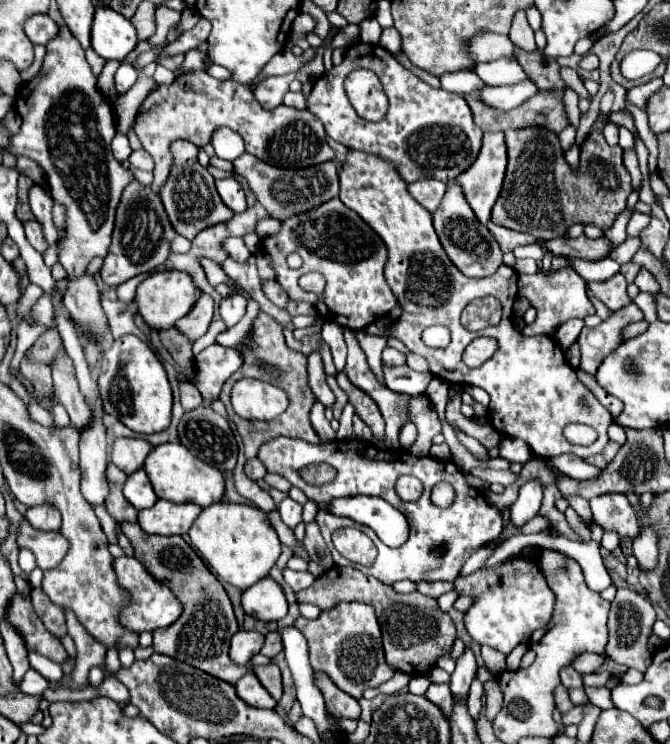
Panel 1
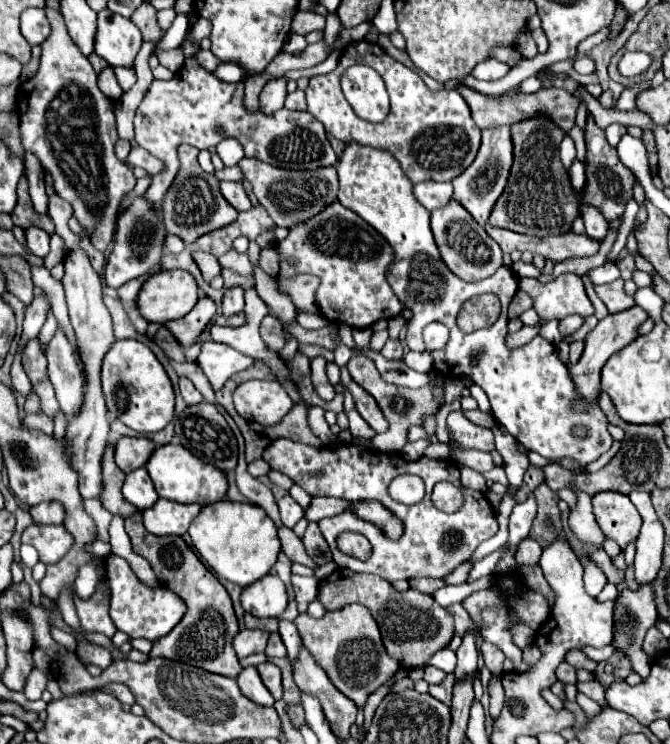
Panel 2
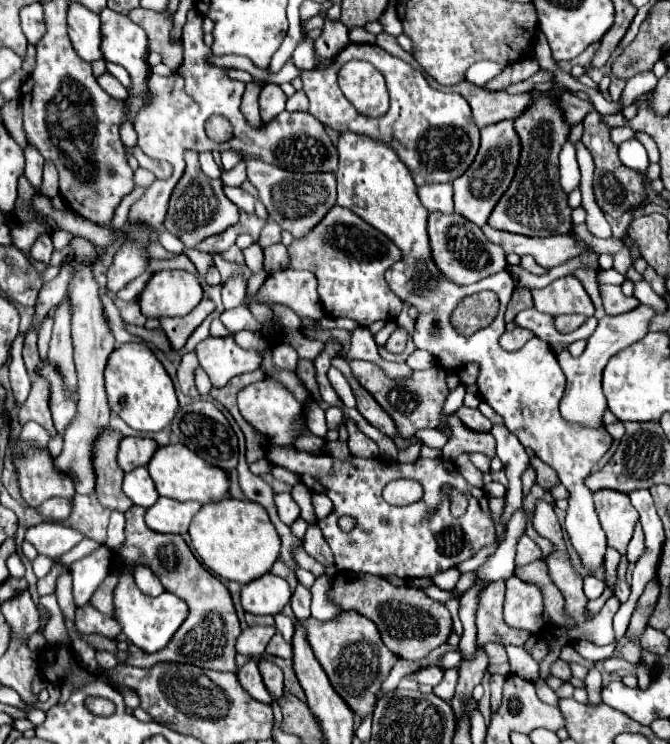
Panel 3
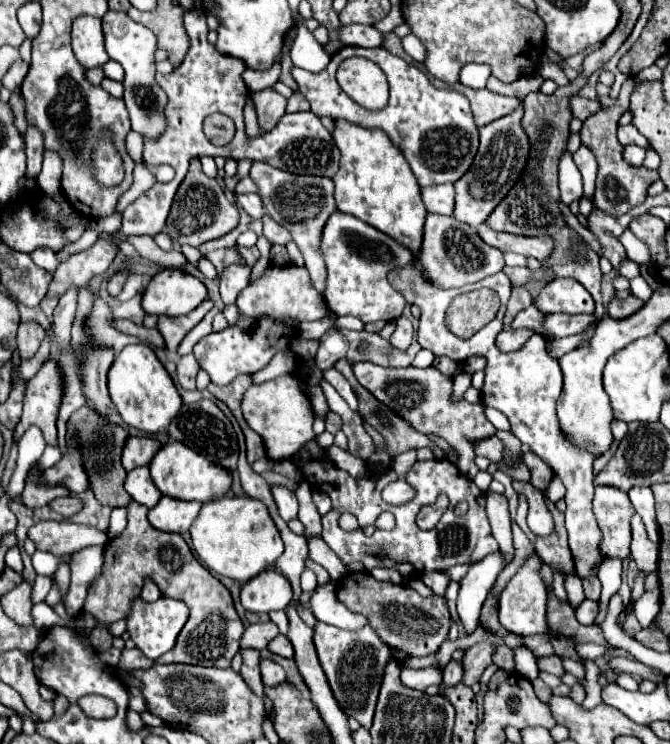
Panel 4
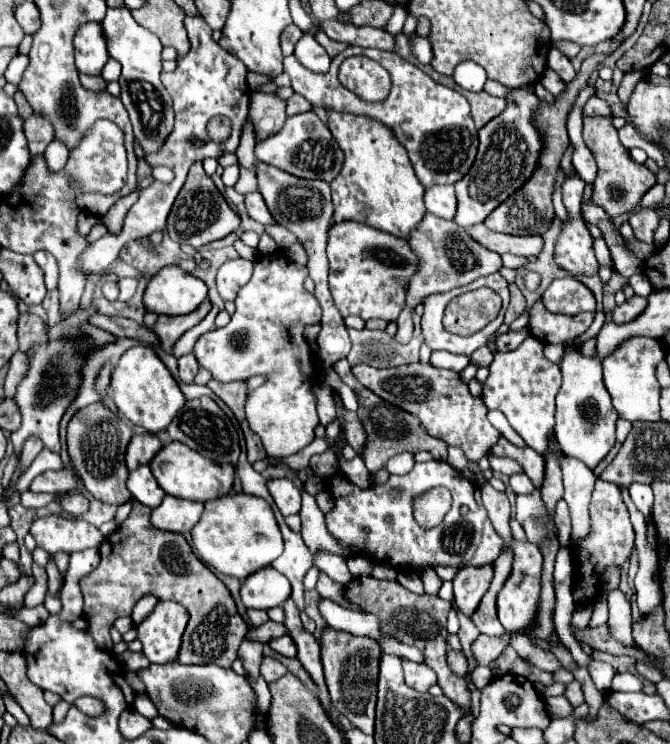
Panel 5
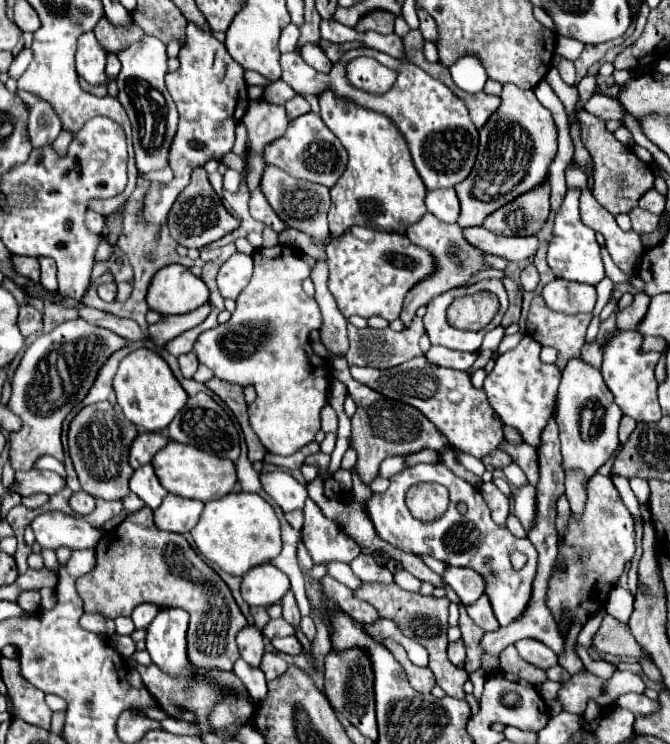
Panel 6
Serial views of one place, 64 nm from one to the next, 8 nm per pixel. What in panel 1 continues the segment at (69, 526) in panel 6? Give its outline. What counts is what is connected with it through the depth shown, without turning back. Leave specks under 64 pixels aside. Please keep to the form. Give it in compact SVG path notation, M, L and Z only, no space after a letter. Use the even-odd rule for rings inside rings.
M24 518L18 526L18 548L26 548L36 556L36 566L40 570L50 570L60 564L64 554L68 552L68 542L60 536L60 532L36 532L30 528L28 520Z

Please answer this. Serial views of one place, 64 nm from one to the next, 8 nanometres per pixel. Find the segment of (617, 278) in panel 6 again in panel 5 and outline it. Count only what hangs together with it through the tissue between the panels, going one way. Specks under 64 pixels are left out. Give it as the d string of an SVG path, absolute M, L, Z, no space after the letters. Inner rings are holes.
M603 237L593 238L593 247L594 247L595 256L598 262L600 263L600 265L608 266L611 269L613 269L614 265L612 262L610 251Z

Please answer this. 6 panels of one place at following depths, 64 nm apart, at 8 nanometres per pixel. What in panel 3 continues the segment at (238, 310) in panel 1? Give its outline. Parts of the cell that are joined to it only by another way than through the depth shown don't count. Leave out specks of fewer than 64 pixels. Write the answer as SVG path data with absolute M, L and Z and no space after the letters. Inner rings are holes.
M232 276L228 282L222 284L222 302L226 310L242 306L244 296L246 296L246 280L242 276Z

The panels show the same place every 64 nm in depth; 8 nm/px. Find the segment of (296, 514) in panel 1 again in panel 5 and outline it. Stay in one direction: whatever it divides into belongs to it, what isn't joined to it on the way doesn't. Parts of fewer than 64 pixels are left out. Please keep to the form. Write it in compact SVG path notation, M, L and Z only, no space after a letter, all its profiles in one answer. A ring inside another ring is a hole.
M270 480L268 490L284 518L300 512L300 488L296 488L290 480Z

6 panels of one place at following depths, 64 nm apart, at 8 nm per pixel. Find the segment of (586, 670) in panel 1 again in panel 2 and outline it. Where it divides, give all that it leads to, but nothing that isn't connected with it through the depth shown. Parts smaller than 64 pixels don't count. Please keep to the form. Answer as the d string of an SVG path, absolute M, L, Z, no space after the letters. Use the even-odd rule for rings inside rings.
M570 650L570 652L566 654L566 662L568 662L570 666L574 666L576 670L578 670L578 668L584 668L584 670L590 670L590 672L594 672L596 666L598 666L598 662L590 660L582 650Z

